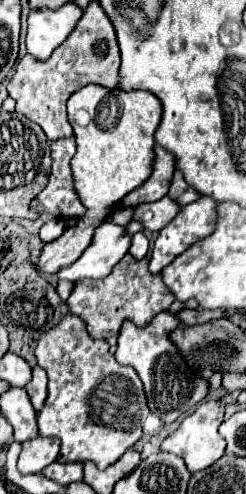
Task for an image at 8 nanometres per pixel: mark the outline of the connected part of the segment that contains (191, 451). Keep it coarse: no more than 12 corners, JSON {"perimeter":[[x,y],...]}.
{"perimeter":[[202,401],[160,451],[182,457],[190,473],[214,465],[224,401]]}

